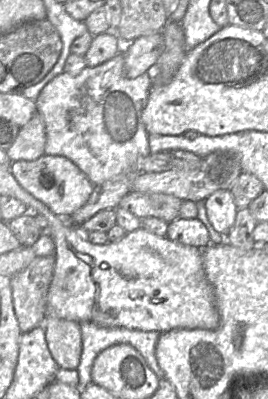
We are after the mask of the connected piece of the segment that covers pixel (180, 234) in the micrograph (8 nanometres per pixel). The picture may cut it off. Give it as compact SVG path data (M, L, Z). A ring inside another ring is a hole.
M178 218L168 224L168 239L188 246L204 249L210 242L210 235L199 219Z

